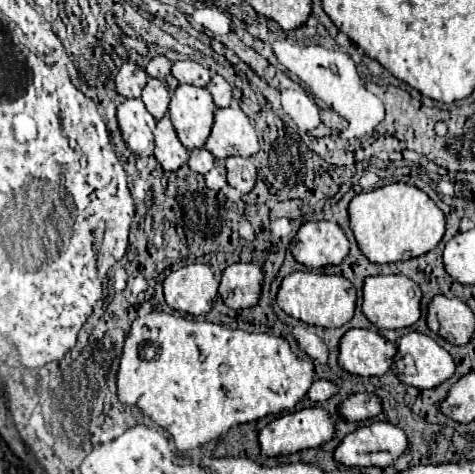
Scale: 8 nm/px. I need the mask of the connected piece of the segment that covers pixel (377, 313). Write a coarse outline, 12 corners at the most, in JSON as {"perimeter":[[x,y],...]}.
{"perimeter":[[370,276],[362,310],[376,328],[420,320],[420,286],[406,276]]}

